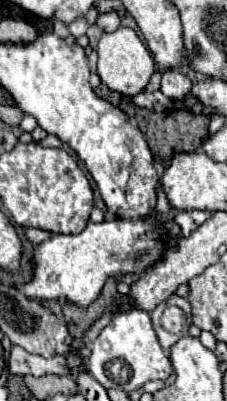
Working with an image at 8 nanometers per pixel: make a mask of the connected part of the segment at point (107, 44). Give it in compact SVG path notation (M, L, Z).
M122 26L116 32L106 32L100 38L100 42L98 42L98 74L110 90L116 90L126 96L134 96L148 86L150 76L154 72L156 70L154 70L154 60L152 60L150 50L144 46L140 36L132 28Z

